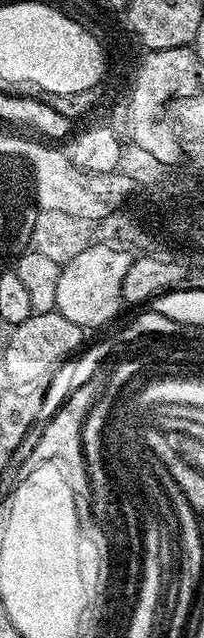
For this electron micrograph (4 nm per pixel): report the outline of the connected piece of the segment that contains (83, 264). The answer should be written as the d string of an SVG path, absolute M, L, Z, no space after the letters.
M93 244L86 251L61 267L59 283L56 284L55 304L57 313L63 314L72 324L89 328L110 322L124 306L122 285L124 276L132 263L129 249Z

